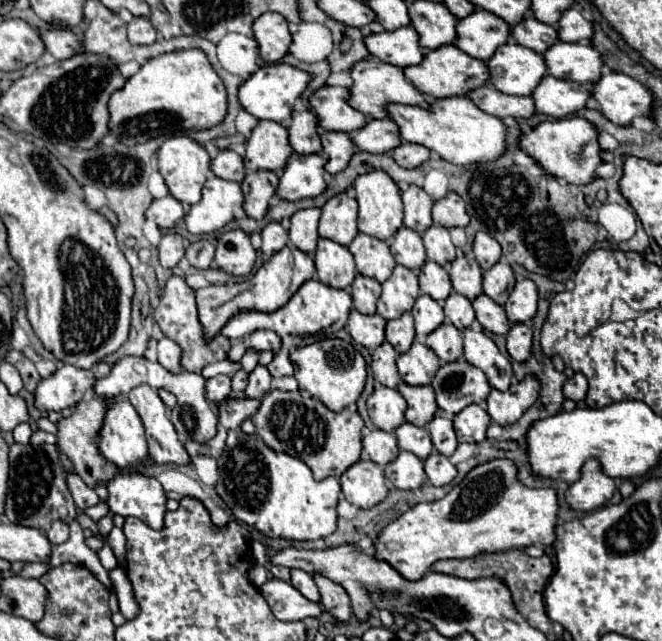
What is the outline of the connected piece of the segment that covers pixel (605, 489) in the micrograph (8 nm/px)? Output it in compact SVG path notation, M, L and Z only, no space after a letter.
M588 461L582 469L582 477L566 491L566 501L572 509L592 511L602 507L616 491L612 477L604 475L598 461Z

